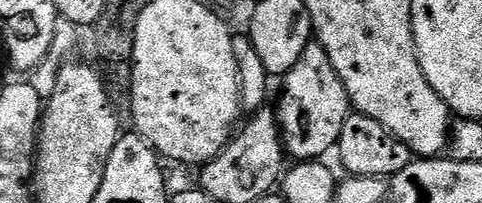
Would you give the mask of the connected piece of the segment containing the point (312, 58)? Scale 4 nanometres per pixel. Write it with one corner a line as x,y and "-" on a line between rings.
312,45
299,58
299,64
285,76
287,88
283,91
283,100
277,106
279,129
283,136
286,154
299,163
322,160
339,146
339,139
348,130
347,118
353,115
351,98
347,96
337,69
329,61
322,47

